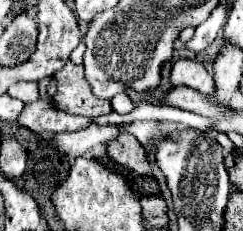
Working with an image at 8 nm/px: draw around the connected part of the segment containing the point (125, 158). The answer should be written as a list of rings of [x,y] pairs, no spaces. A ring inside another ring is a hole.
[[[123,131],[117,139],[107,143],[107,155],[115,163],[125,165],[127,169],[131,169],[139,175],[149,175],[151,173],[151,165],[149,165],[145,147],[127,131]]]

